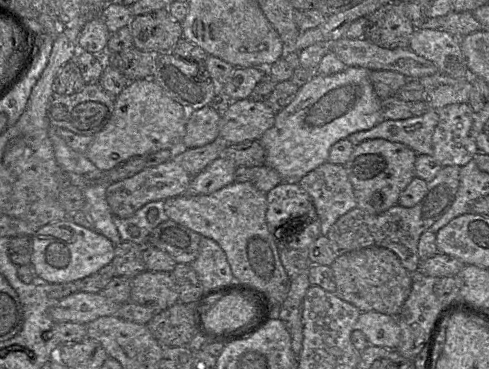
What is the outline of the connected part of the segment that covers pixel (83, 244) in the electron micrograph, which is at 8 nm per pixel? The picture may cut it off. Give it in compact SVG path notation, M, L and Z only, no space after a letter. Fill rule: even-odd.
M62 220L40 227L31 237L31 267L40 282L62 284L76 282L99 272L112 263L115 256L114 244L95 230L75 224L71 220ZM68 227L73 231L70 239L62 238L61 229Z

